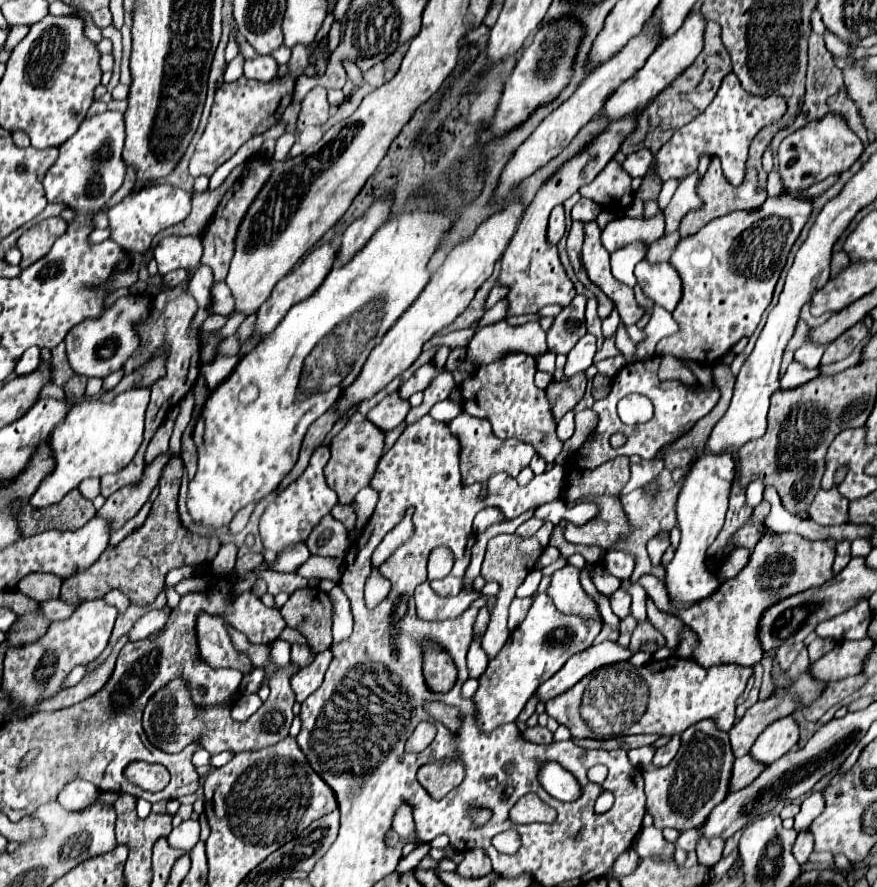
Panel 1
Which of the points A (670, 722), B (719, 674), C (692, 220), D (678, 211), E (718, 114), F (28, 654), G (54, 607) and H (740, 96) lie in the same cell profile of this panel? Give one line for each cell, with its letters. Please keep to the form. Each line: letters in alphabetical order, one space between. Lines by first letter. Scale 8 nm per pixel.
A B
C
D
E H
F
G

